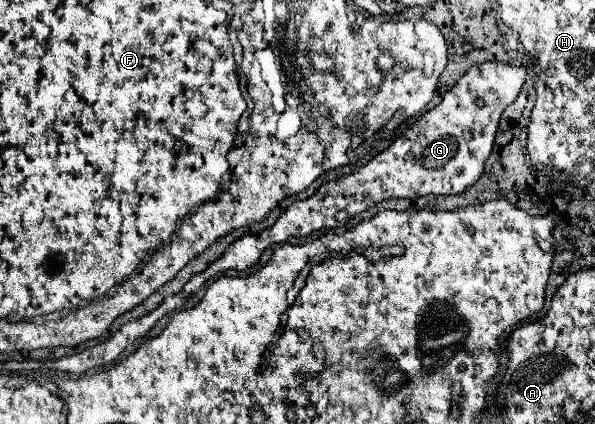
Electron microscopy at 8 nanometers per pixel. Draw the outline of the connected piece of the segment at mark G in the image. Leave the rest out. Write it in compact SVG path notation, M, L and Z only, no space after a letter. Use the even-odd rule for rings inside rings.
M487 61L487 63L475 63L473 67L467 69L467 73L443 95L443 101L433 107L431 111L427 111L421 119L417 119L403 135L403 139L395 139L391 143L391 147L387 147L383 153L375 155L367 165L363 165L361 169L353 171L351 175L343 175L335 181L329 181L325 185L321 185L317 189L315 195L311 195L305 201L295 201L289 209L285 209L279 219L275 221L273 227L269 227L267 231L259 231L255 235L243 235L241 239L237 239L235 243L231 243L227 247L227 251L211 263L211 277L235 269L235 271L245 271L247 267L251 267L253 263L257 263L257 257L271 245L271 243L283 243L289 237L307 237L309 233L313 233L315 229L335 229L346 224L353 218L353 215L371 209L371 205L385 201L385 199L419 199L425 195L459 195L463 193L467 187L471 187L475 181L479 181L479 177L483 175L485 163L491 155L493 149L493 141L495 141L495 133L499 127L499 117L501 113L517 99L523 83L525 83L525 75L527 75L527 67L521 65L505 65L505 63L497 63L497 61ZM345 211L344 219L338 218L337 213Z

